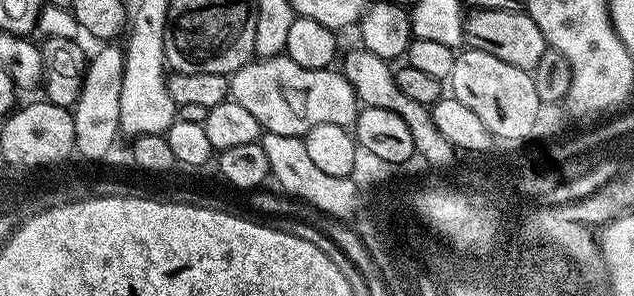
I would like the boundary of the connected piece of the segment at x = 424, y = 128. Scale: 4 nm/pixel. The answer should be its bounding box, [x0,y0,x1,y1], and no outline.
[341,49,457,167]

